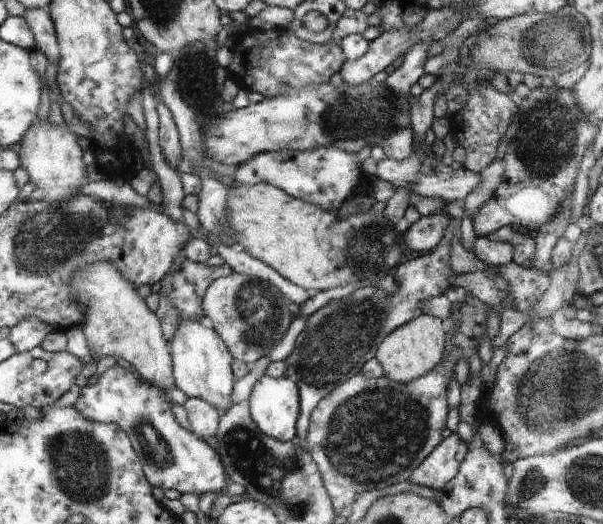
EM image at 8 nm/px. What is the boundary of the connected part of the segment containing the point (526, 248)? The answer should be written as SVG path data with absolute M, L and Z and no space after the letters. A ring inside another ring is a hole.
M501 227L492 233L490 237L493 241L509 243L513 247L512 261L514 263L520 264L525 268L532 266L536 249L533 233L516 230L512 227Z

